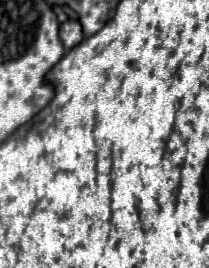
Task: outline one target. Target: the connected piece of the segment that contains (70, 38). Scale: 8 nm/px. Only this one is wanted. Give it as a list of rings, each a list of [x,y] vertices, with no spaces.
[[[72,19],[64,21],[60,25],[60,39],[62,39],[62,45],[64,45],[66,51],[72,49],[72,47],[76,47],[84,39],[84,33],[82,33],[80,23],[78,21],[72,21]]]

